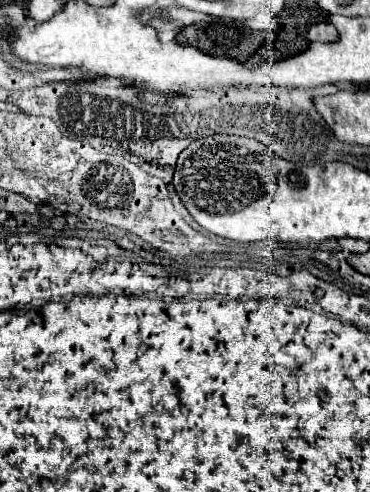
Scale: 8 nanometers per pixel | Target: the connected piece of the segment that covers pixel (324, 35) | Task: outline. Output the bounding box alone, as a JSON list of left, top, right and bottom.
[308,22,338,42]

